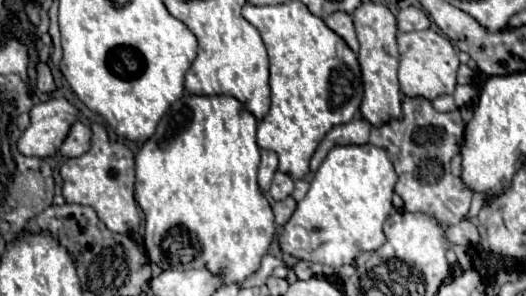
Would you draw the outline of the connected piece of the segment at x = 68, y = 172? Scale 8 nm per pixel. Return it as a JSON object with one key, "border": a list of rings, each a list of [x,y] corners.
{"border":[[[99,123],[91,125],[91,147],[81,157],[65,159],[61,169],[63,177],[63,197],[67,203],[89,205],[97,211],[97,217],[107,225],[113,233],[131,233],[139,227],[141,217],[133,197],[135,183],[135,167],[133,153],[119,141],[109,141],[107,129]]]}

